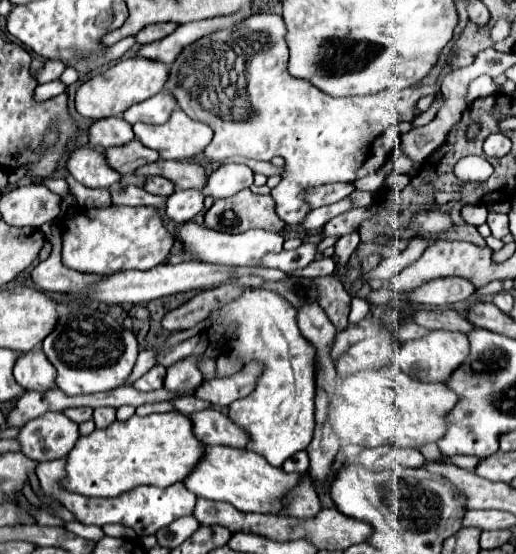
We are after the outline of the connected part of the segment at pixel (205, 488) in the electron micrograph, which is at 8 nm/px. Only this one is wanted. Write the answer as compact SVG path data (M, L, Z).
M203 445L203 457L195 469L185 477L183 485L187 491L209 501L231 503L239 511L255 513L275 513L281 509L283 495L295 487L299 473L283 473L283 469L273 469L263 457L247 449L235 449L227 445Z

